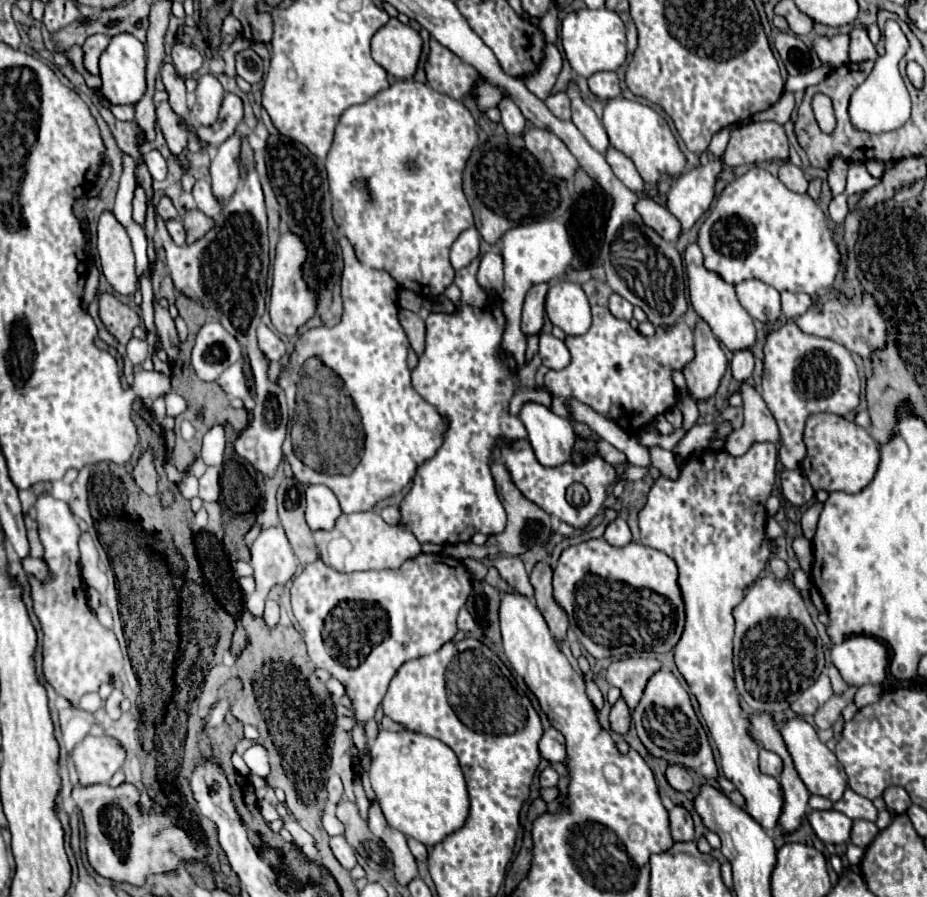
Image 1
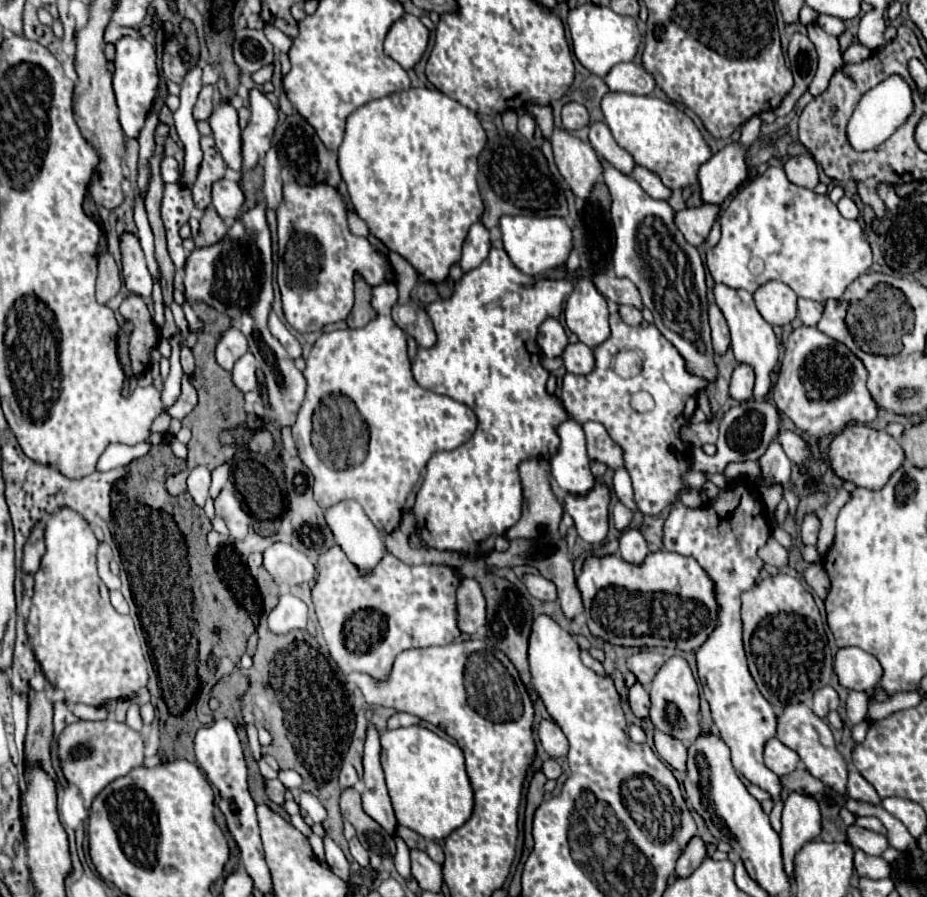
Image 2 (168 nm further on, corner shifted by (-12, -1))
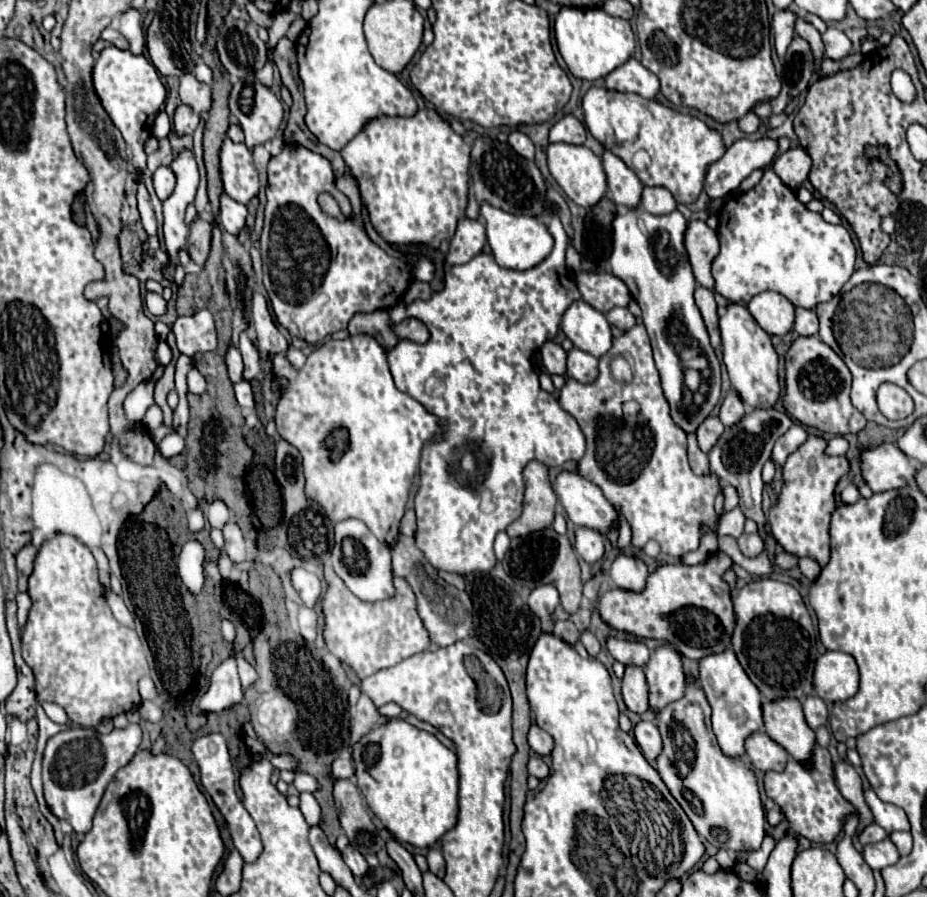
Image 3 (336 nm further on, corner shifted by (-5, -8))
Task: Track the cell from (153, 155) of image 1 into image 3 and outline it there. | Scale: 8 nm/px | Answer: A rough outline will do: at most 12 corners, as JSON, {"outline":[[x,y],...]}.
{"outline":[[159,167],[153,173],[155,193],[165,201],[175,189],[171,167]]}

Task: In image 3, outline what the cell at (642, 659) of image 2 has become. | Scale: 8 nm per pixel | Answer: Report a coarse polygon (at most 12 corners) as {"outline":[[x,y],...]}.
{"outline":[[605,639],[623,665],[645,665],[649,649],[641,641]]}

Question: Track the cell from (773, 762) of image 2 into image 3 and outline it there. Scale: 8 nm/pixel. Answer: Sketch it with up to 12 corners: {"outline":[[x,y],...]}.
{"outline":[[763,731],[747,737],[745,753],[761,771],[783,771],[789,753]]}

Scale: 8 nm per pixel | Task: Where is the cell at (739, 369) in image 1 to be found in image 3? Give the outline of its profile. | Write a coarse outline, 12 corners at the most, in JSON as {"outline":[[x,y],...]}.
{"outline":[[735,391],[725,397],[719,419],[729,429],[745,415]]}

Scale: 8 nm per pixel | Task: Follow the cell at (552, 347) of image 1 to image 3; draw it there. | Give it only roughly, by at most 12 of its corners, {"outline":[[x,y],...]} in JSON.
{"outline":[[573,347],[567,377],[593,383],[599,373],[597,357]]}

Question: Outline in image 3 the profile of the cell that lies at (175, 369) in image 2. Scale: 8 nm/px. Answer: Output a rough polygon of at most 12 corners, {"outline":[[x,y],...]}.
{"outline":[[157,405],[149,407],[143,425],[157,429],[163,423],[163,413]]}

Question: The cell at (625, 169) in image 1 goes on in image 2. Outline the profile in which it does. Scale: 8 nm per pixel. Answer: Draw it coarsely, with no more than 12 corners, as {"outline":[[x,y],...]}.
{"outline":[[634,166],[632,178],[652,198],[670,198],[670,188],[644,166]]}

